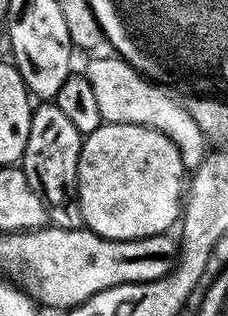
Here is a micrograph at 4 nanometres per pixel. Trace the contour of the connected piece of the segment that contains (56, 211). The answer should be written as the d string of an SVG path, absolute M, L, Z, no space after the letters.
M54 100L40 101L32 109L29 140L25 144L21 165L25 176L29 176L33 192L37 192L41 204L45 204L48 223L57 228L84 229L79 203L79 154L83 151L83 139L84 135Z

